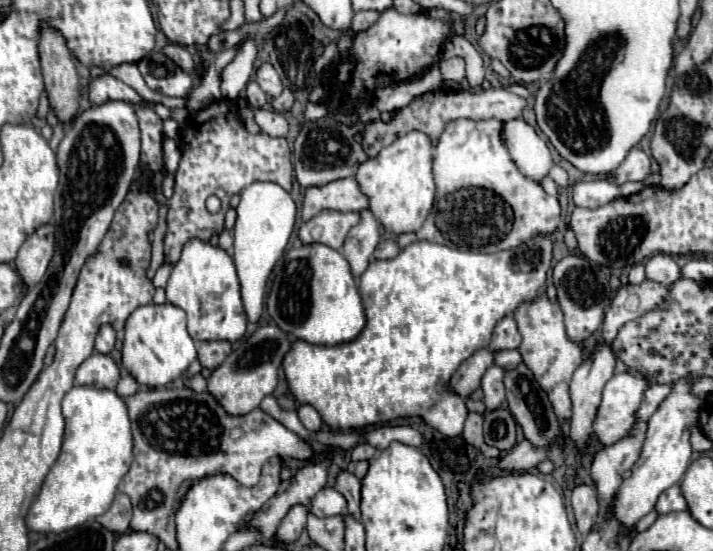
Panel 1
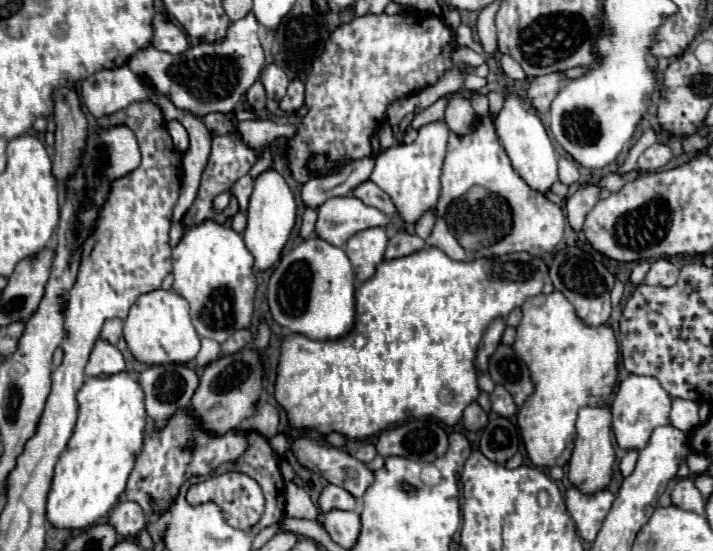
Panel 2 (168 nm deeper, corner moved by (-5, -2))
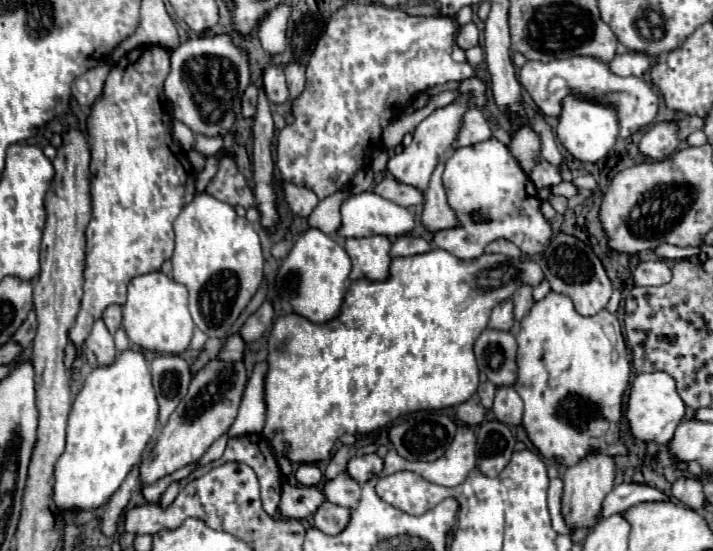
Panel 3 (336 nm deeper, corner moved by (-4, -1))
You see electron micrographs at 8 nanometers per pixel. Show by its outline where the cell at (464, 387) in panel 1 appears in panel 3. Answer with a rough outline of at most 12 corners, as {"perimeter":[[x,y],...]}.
{"perimeter":[[512,299],[492,311],[490,329],[508,331],[514,323]]}

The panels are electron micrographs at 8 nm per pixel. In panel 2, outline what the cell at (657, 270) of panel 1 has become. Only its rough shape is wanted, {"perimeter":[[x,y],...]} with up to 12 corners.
{"perimeter":[[655,260],[645,284],[673,286],[679,268],[671,260]]}

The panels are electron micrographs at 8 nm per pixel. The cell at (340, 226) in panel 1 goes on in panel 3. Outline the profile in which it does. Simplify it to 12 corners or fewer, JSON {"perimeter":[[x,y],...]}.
{"perimeter":[[374,191],[342,203],[340,237],[400,237],[414,213]]}

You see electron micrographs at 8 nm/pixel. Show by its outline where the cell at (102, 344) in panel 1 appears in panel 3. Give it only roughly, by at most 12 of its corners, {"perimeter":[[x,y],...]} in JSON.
{"perimeter":[[106,307],[102,319],[114,335],[122,323],[122,307]]}

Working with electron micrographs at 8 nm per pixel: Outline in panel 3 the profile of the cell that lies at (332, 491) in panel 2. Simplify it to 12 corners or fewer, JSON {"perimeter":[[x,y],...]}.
{"perimeter":[[342,471],[322,491],[330,503],[354,509],[360,485]]}

